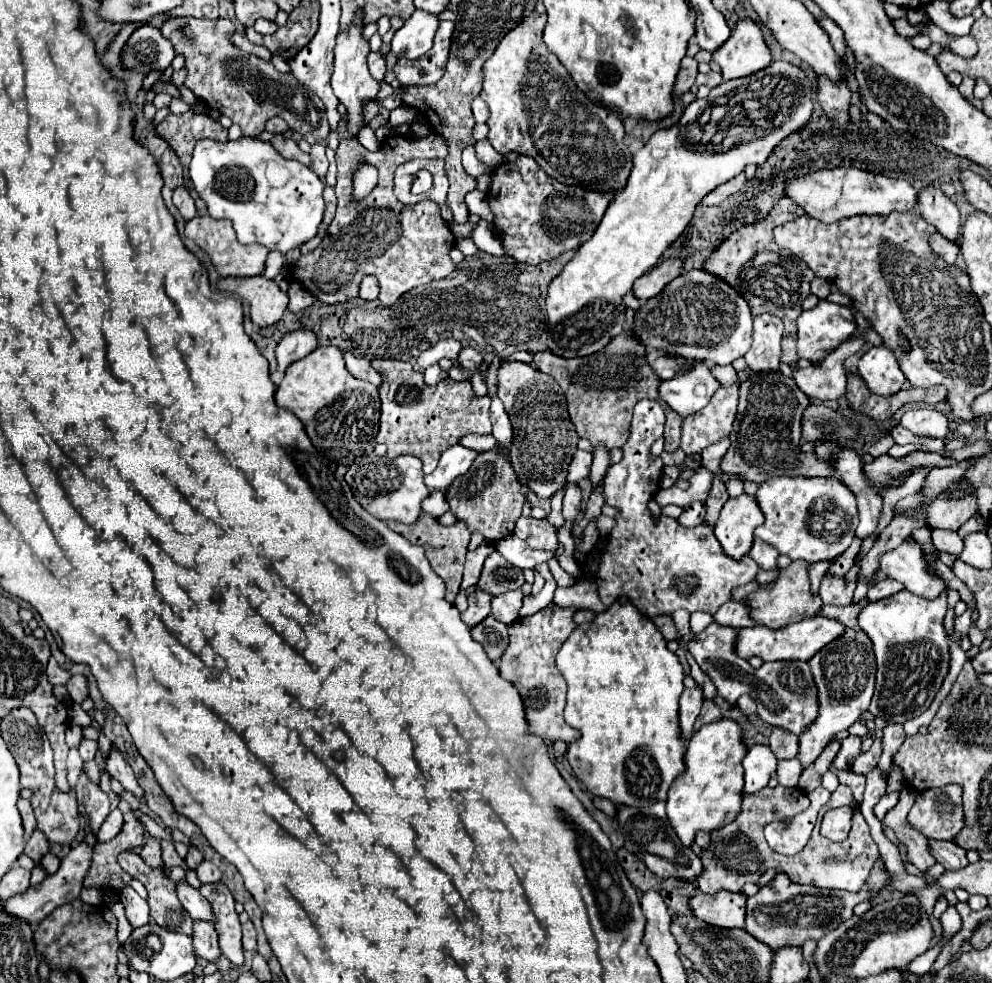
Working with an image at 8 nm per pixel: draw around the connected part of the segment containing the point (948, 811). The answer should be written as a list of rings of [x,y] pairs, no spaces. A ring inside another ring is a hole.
[[[945,785],[943,789],[925,789],[917,793],[915,805],[909,811],[909,823],[917,827],[927,839],[955,839],[955,835],[965,827],[961,785]]]

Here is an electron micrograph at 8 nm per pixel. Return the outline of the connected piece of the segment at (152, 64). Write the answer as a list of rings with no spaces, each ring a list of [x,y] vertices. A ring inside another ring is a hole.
[[[149,23],[137,27],[121,51],[121,65],[129,71],[149,75],[163,71],[175,57],[173,45],[161,35],[161,31]]]

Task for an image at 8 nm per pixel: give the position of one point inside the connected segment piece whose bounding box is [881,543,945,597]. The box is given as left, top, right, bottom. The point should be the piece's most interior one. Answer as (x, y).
(905, 563)

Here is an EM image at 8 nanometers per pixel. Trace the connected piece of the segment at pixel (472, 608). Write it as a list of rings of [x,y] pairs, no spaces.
[[[477,587],[477,589],[469,595],[469,607],[467,607],[467,611],[461,613],[461,619],[463,619],[469,627],[473,627],[473,625],[477,625],[479,621],[483,621],[489,613],[491,613],[491,595],[485,593],[485,591],[481,591],[481,589]]]

